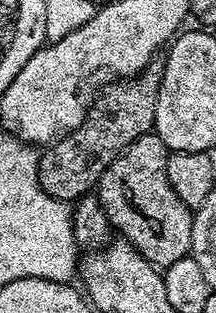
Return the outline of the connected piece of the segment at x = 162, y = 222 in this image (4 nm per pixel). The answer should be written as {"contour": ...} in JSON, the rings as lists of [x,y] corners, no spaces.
{"contour":[[[155,132],[143,134],[137,142],[130,144],[123,154],[113,160],[99,175],[95,187],[95,197],[100,199],[100,206],[108,218],[109,227],[121,230],[133,250],[157,268],[166,268],[174,264],[174,260],[189,257],[192,248],[192,215],[193,211],[170,188],[170,180],[166,176],[166,164],[170,151]]]}

